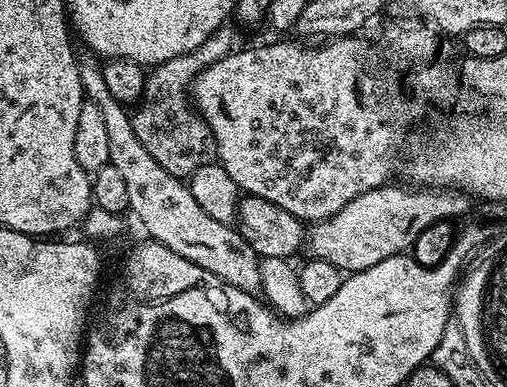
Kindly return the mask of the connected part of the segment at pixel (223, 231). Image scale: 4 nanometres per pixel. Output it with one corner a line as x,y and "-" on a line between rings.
90,51
84,54
79,57
79,74
83,92
97,107
101,107
101,116
105,118
105,128
109,134
109,163
117,167
117,172
124,177
125,192
129,195
130,212
132,214
135,212
136,219
147,228
146,236
152,241
160,241
162,245
169,247
169,251
189,259
189,263
197,263
197,267
205,267
205,271
213,271
213,275
217,275
225,283
246,293
258,294
261,290
259,254
253,251
253,247
249,247
249,243
239,234
234,224
226,225
213,219
213,215
209,215
201,208
201,203
197,203
190,188
180,178
165,171
165,167
161,167
157,159
153,159
153,155
149,155
149,151
141,147
141,139
137,139
137,135
131,130
131,113
120,101
113,99
113,95
109,95
109,87
105,87
105,75
100,58

